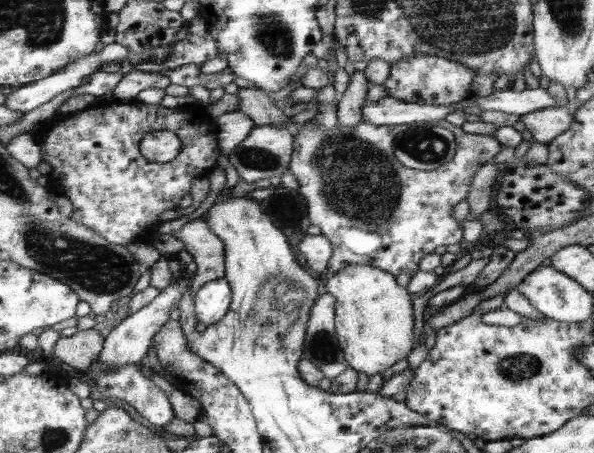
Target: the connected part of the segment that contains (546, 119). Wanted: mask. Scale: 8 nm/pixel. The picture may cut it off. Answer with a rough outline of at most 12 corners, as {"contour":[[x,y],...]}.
{"contour":[[548,107],[520,120],[537,145],[546,145],[572,125],[571,109]]}

